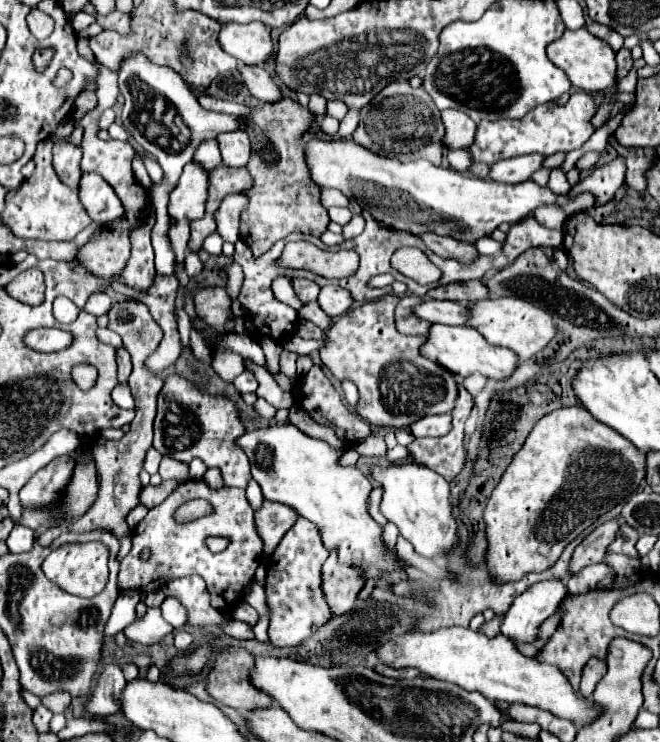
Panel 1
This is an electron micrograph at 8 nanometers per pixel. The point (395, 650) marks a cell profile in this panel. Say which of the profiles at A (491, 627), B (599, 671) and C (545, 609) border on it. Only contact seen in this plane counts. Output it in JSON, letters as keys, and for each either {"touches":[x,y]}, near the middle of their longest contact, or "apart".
{"A":{"touches":[487,635]},"B":{"touches":[583,695]},"C":{"touches":[508,638]}}

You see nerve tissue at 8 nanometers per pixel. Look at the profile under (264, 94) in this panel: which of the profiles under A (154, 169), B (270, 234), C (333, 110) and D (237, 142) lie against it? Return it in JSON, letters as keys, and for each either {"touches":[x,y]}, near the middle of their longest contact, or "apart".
{"A":"apart","B":{"touches":[271,103]},"C":"apart","D":"apart"}

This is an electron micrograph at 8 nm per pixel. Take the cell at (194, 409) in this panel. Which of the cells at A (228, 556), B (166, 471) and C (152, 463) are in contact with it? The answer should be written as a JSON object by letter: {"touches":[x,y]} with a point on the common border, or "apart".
{"A":{"touches":[234,486]},"B":{"touches":[176,459]},"C":{"touches":[157,450]}}

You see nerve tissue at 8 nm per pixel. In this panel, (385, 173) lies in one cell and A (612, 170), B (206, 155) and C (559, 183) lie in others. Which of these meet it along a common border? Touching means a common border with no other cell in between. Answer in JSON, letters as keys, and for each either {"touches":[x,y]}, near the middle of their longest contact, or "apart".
{"A":{"touches":[583,193]},"B":"apart","C":{"touches":[555,193]}}

